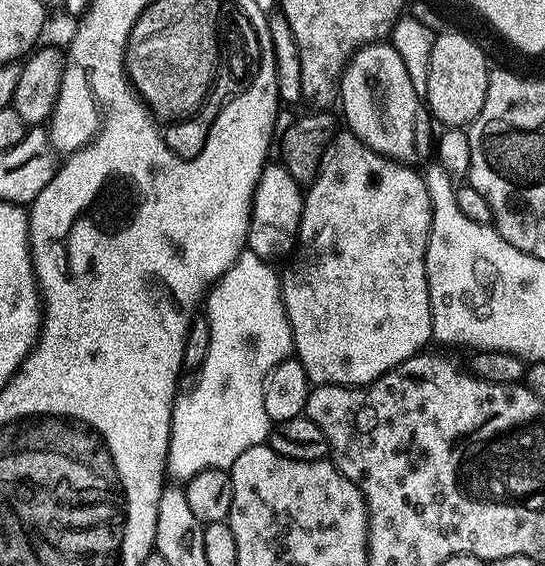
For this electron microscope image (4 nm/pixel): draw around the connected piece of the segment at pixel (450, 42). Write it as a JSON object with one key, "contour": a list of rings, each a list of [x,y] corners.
{"contour":[[[447,29],[437,34],[430,53],[430,69],[426,81],[426,107],[432,110],[431,118],[444,123],[445,128],[467,128],[482,113],[486,101],[490,66],[484,51],[468,35]]]}

